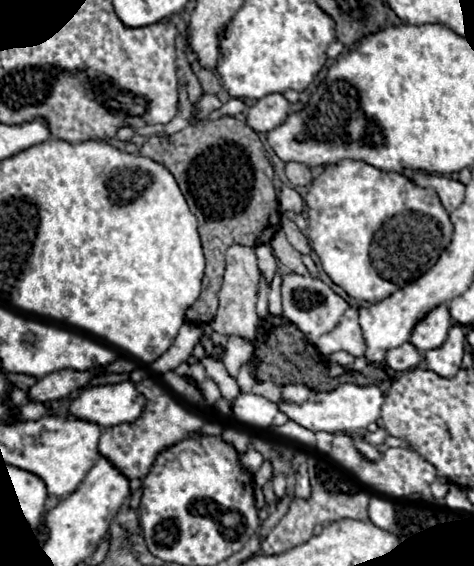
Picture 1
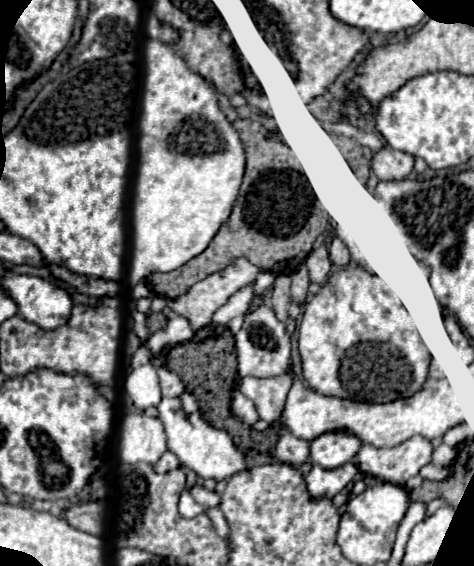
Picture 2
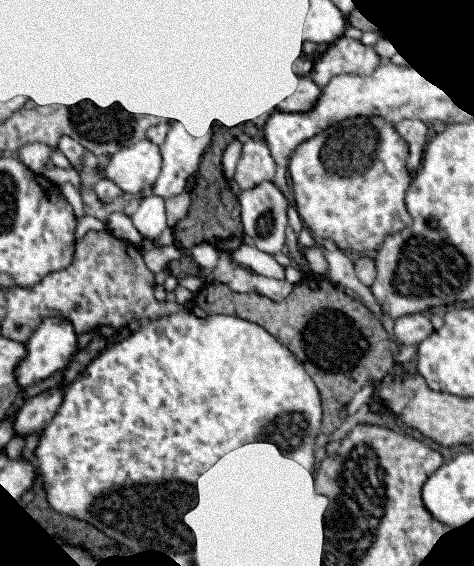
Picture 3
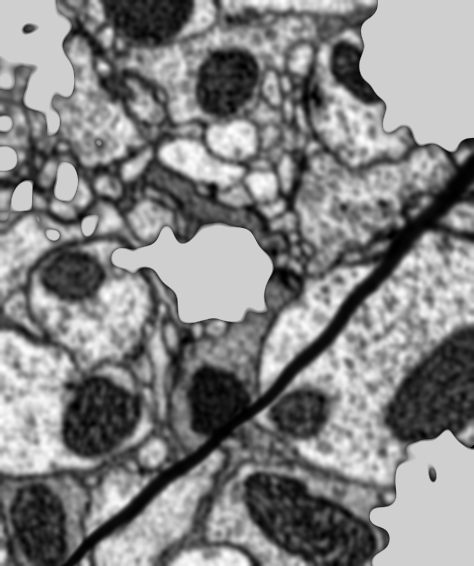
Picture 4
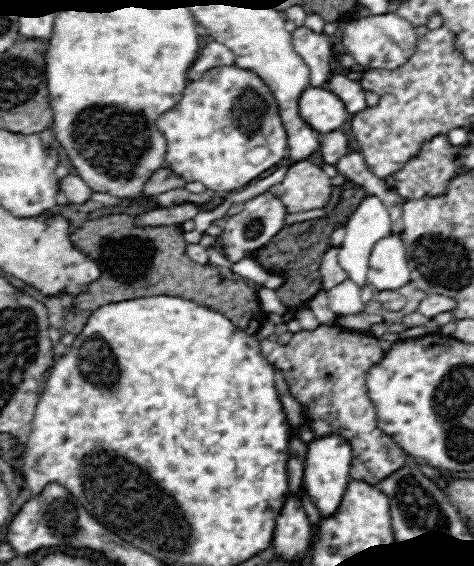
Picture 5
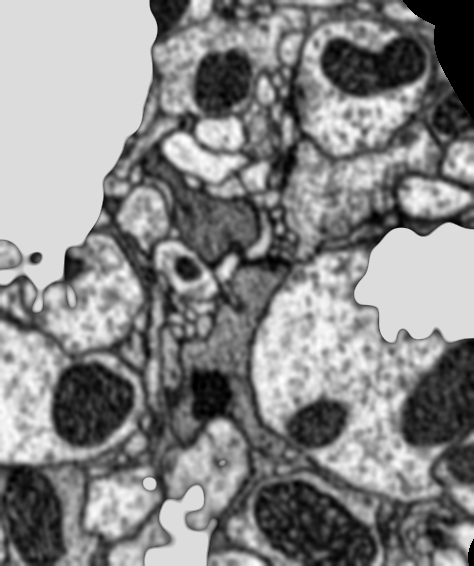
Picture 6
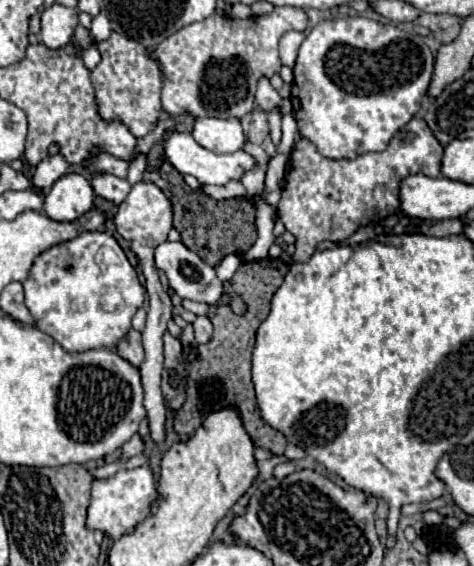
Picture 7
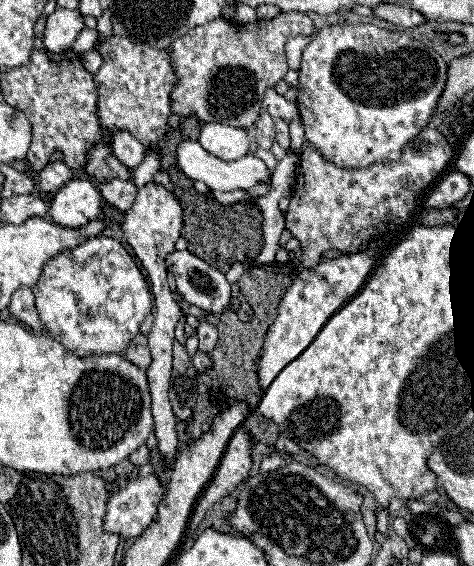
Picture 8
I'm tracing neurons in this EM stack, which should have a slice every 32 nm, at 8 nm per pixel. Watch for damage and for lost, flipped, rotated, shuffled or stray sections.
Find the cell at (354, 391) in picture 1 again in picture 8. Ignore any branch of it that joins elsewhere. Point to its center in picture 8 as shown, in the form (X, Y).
(219, 176)

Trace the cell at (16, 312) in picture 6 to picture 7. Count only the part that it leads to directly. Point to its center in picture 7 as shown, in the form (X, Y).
(11, 300)

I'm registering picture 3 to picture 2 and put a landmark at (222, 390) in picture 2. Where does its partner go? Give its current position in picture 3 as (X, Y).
(218, 182)

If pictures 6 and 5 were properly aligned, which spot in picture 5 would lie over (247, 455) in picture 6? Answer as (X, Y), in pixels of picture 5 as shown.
(65, 298)

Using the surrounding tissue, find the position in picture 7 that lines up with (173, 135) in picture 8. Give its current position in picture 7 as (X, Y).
(166, 130)

